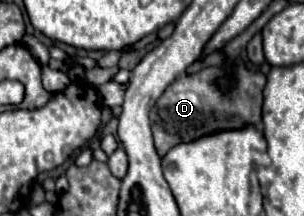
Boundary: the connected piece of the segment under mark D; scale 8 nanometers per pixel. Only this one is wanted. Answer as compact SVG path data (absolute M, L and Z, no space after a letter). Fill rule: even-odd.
M236 60L234 66L236 66L236 86L230 90L228 96L224 96L220 88L214 86L214 78L218 78L224 72L222 68L204 68L196 74L182 74L164 90L164 94L156 100L154 108L150 110L150 126L160 156L164 156L172 146L180 142L190 142L218 130L242 128L248 124L256 128L262 126L266 76L262 72L250 72L242 60Z

